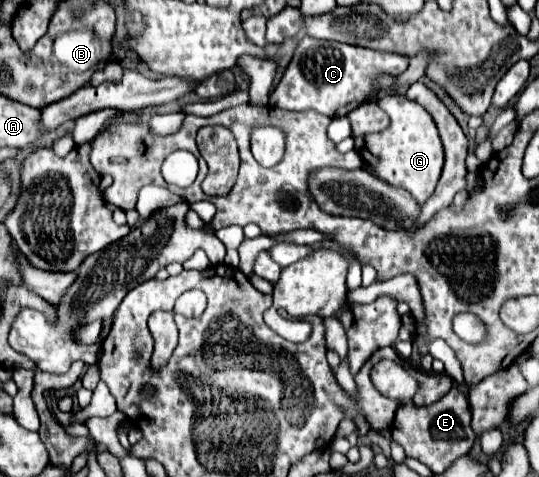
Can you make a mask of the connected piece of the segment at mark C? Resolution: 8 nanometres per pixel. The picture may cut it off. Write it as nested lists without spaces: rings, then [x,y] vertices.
[[[303,37],[275,89],[269,95],[269,105],[279,109],[315,109],[327,117],[343,117],[351,109],[367,101],[375,91],[379,75],[401,75],[409,65],[407,57],[395,53],[383,53],[357,45],[323,41],[315,37]]]

